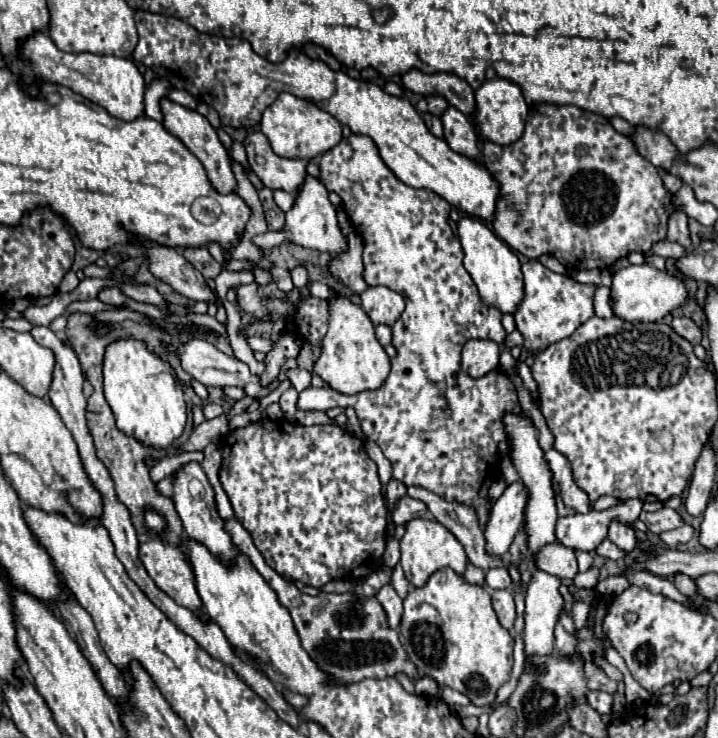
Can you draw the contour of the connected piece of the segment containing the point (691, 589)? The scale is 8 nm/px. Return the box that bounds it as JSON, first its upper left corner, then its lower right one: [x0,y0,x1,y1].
[674,574,696,598]

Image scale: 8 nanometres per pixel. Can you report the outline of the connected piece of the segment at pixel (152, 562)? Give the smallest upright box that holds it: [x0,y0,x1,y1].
[140,540,202,610]

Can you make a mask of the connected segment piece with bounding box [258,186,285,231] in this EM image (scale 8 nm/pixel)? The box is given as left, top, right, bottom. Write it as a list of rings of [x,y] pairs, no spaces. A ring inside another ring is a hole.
[[[265,186],[258,191],[261,200],[268,231],[279,231],[285,223],[285,213],[278,208],[274,201],[273,191]]]

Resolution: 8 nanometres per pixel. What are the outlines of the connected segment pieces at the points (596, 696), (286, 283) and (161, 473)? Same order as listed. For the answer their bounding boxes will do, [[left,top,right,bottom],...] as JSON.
[[588,690,612,714],[270,266,294,294],[150,452,202,482]]

